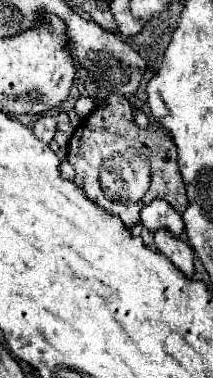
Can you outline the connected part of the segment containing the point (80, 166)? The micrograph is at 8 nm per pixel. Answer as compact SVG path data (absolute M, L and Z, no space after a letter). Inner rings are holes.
M121 95L107 97L105 107L97 107L75 129L67 159L75 169L73 181L99 207L121 217L127 229L139 223L139 211L153 199L169 201L177 213L183 213L187 207L185 185L179 175L177 151L171 137L153 127L141 129L133 119L129 101Z

